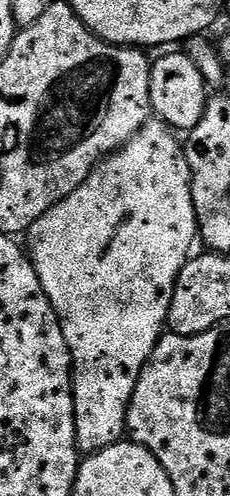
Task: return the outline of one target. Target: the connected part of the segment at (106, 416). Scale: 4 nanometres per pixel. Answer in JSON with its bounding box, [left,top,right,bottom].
[28,122,200,454]

